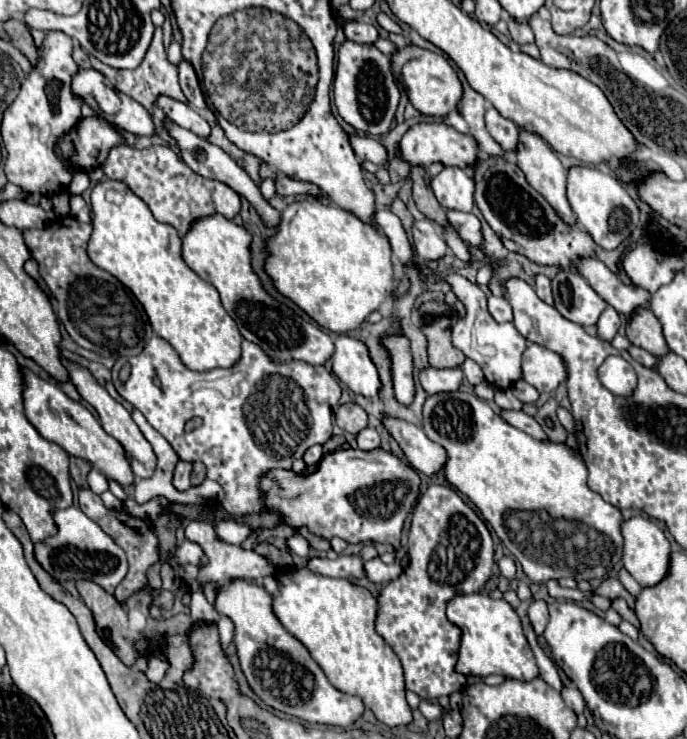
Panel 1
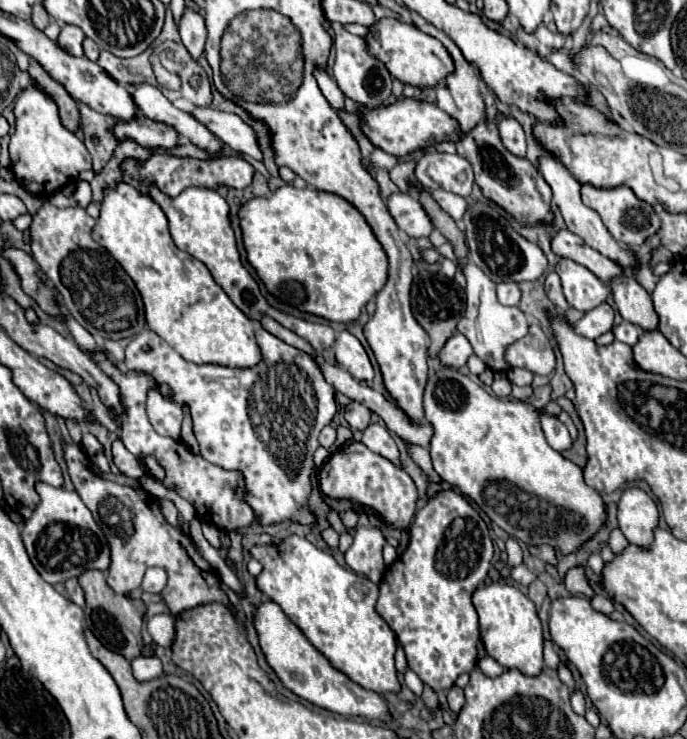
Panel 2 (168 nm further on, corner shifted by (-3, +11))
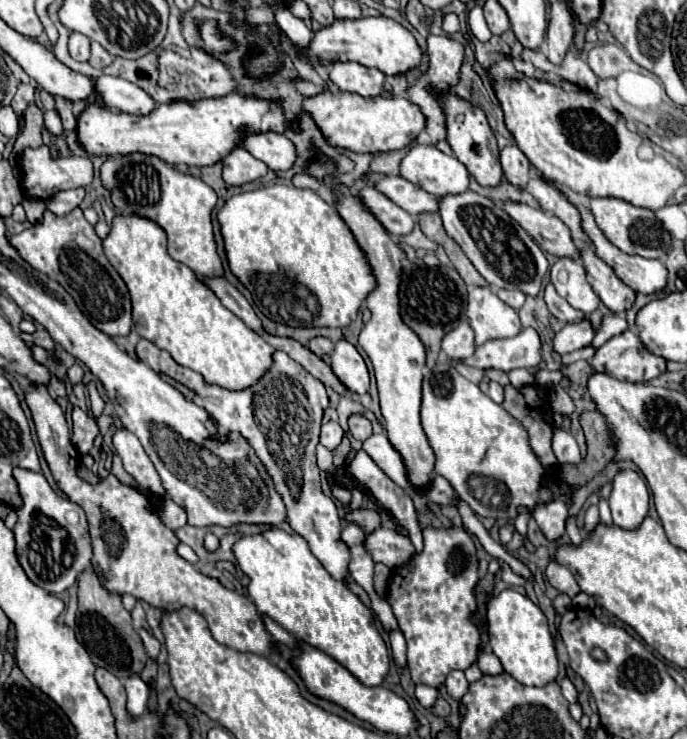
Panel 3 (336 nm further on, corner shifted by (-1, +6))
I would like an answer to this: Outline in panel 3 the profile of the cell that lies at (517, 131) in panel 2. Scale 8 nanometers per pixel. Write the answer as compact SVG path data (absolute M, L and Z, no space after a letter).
M515 143L501 149L501 165L503 165L505 179L509 183L519 185L519 187L527 185L527 181L529 181L529 165L531 163Z

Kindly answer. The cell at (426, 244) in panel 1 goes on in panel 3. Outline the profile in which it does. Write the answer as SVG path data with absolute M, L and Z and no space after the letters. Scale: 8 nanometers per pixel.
M365 187L359 191L363 203L367 205L367 209L383 223L383 227L389 231L389 235L393 239L401 237L401 235L409 235L415 227L415 219L413 215L409 215L405 209L401 209L399 205L395 205L389 197L385 197L383 193L379 193L373 187Z

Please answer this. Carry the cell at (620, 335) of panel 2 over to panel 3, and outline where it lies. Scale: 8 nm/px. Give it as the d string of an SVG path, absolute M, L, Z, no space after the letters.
M607 315L601 323L601 329L597 331L595 339L593 339L593 345L595 347L601 347L603 343L607 343L611 337L615 335L621 335L623 331L627 331L627 319L625 315Z

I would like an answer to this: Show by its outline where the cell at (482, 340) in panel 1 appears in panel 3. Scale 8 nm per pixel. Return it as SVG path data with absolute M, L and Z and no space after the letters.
M473 287L467 303L467 321L475 331L475 347L491 339L507 339L521 333L517 311L499 301L489 287Z

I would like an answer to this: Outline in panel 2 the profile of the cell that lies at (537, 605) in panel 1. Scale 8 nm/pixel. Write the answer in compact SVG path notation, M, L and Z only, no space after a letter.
M545 642L545 664L549 668L553 668L553 670L559 670L559 666L561 666L561 660L559 660L557 652L553 650L553 644L551 642Z

